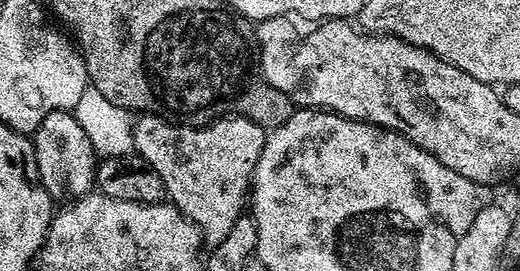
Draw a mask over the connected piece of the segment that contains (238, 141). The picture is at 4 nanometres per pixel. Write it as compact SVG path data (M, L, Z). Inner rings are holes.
M142 115L134 122L134 153L143 157L162 176L166 197L201 231L203 242L213 247L232 231L232 225L247 208L254 168L260 159L260 151L264 151L266 134L267 130L262 126L241 115L227 115L197 127L175 125L163 117Z

